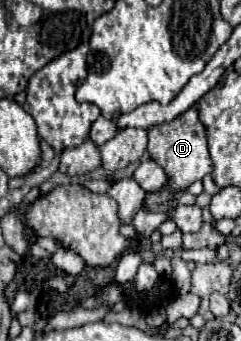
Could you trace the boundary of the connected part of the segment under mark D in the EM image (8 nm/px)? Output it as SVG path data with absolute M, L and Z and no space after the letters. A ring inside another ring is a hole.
M197 106L189 108L185 114L181 114L179 118L171 120L167 124L151 126L147 132L149 132L147 152L169 174L169 186L171 186L169 192L147 194L145 210L157 212L157 210L169 208L169 200L173 198L175 190L185 190L189 184L193 184L195 180L201 180L205 174L209 174L213 170L213 162L211 162L209 148L207 148L207 132L205 132L203 122L199 120L199 108Z

